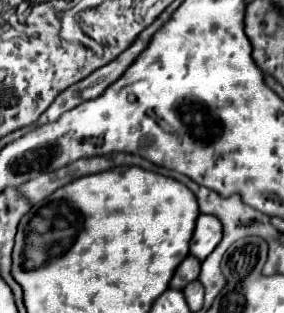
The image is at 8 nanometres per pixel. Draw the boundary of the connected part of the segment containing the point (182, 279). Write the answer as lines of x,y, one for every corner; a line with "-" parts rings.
195,256
185,258
185,260
179,264
179,268
175,270
173,278
171,278
171,288
183,290
183,288
185,288
189,282
197,280
199,270
201,270
201,262
199,262

